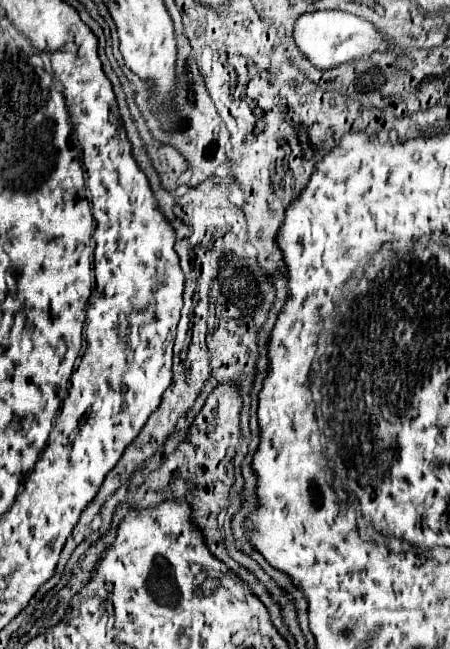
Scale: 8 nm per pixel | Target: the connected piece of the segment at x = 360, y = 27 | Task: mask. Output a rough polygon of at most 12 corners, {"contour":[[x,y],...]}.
{"contour":[[341,10],[295,22],[295,42],[317,68],[381,46],[373,24]]}

